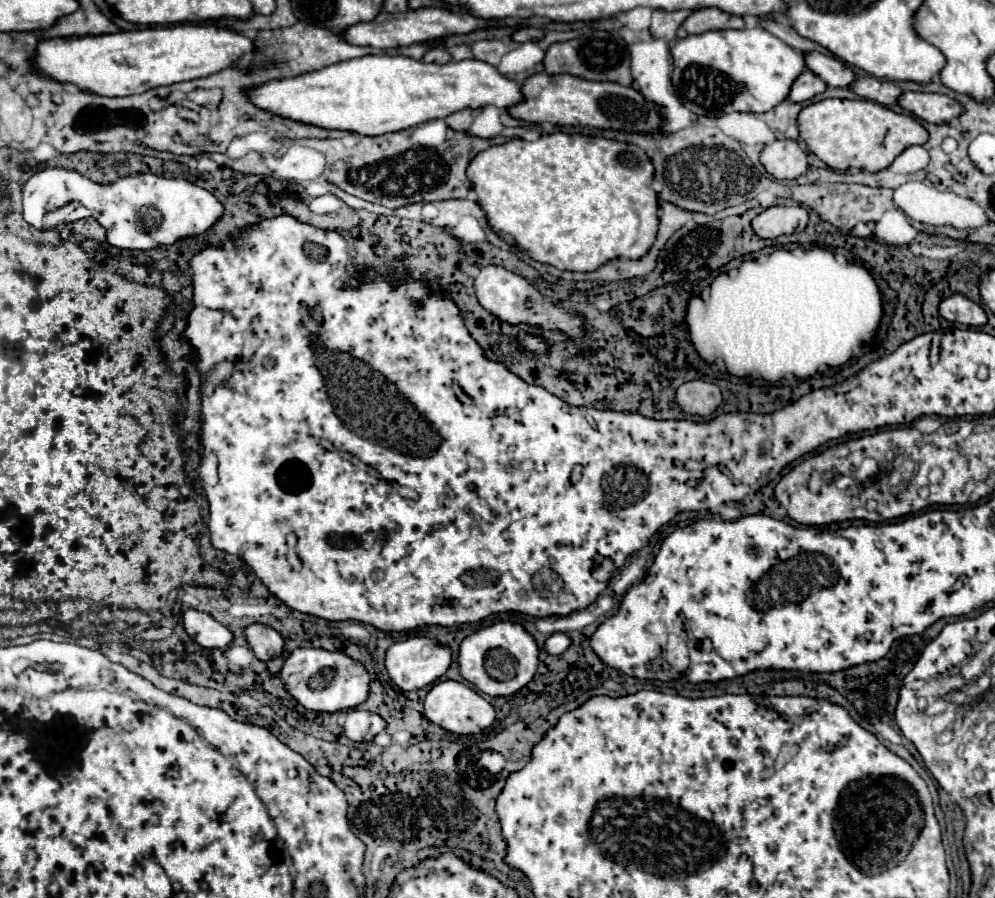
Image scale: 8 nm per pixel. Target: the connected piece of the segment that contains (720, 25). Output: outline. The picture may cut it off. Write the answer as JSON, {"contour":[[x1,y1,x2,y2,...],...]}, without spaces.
{"contour":[[717,8,693,10,681,26,687,30,687,34,703,34,707,30,727,30,727,28,741,30,741,28,745,28,741,16,731,16]]}

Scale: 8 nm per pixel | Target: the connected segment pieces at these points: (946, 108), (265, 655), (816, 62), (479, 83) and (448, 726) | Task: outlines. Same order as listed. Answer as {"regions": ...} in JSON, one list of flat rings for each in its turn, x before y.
{"regions":[[[903,92,899,96,899,106,915,114,923,122,945,124,951,118,957,118,963,108,959,102,943,94,921,94,921,92]],[[251,624,245,630,247,642,259,660,277,658,283,652,283,636,265,624]],[[803,52,803,56,807,70,817,74,829,86,847,88,855,80,853,70,833,56,825,56,821,52]],[[363,56,357,60,345,60,341,64,333,64,329,68,323,68,321,72,309,72,295,78,273,80,255,86,249,90,249,98,255,106,297,122,305,122,321,128,349,130,363,136,377,136,387,132,399,132,429,120,447,118,449,114,459,112,463,108,475,110,485,106,497,106,507,110,513,104,521,102,521,86,515,80,503,76,495,66,475,58,439,66,439,64,425,64,421,60,413,60,407,56]],[[443,680,437,682,425,696,425,716,439,724,441,728,455,732,455,734,477,734,481,730,485,730,487,726,491,726,495,722,495,710,493,706,481,698,473,688,455,682,455,680]]]}

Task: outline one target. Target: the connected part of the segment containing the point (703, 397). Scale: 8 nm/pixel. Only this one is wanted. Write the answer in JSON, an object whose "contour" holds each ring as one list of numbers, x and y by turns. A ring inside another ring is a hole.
{"contour":[[693,380,685,382,677,388,675,392,675,402,679,404,681,410,687,414,697,414,697,416,709,416,713,414,719,404,721,404,721,390,703,380]]}

